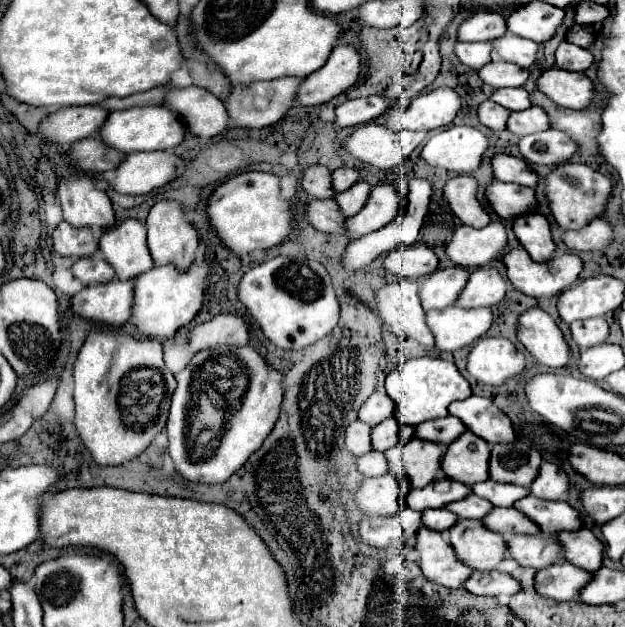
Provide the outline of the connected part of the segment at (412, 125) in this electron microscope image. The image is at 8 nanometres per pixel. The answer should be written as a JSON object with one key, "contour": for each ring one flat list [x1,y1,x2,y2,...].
{"contour":[[435,89,415,97,405,107,391,107,387,127,391,131,435,131,453,121,461,99,453,89]]}

